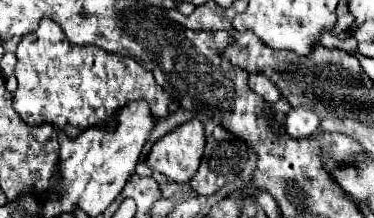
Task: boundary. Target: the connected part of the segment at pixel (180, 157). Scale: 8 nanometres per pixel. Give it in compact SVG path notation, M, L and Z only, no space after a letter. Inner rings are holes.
M198 118L162 136L150 150L146 164L172 182L190 182L204 154L204 126Z

